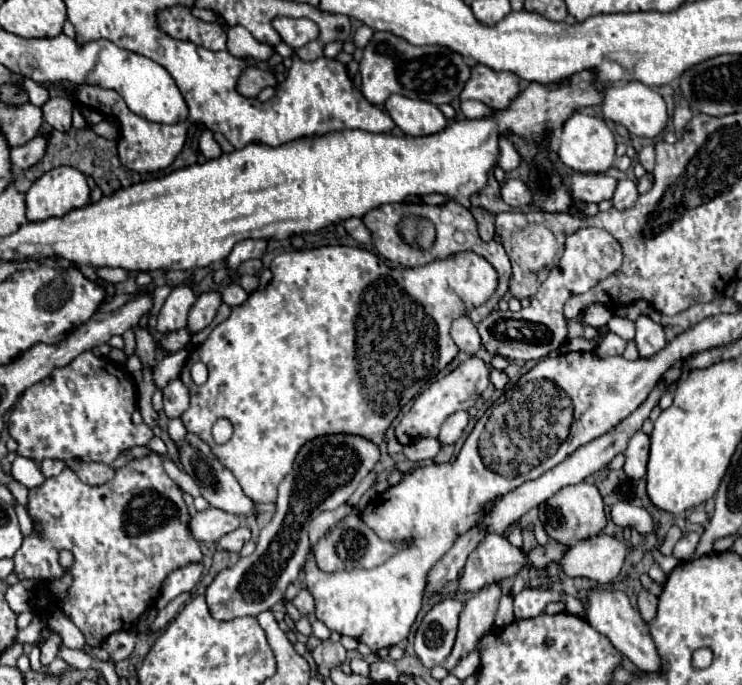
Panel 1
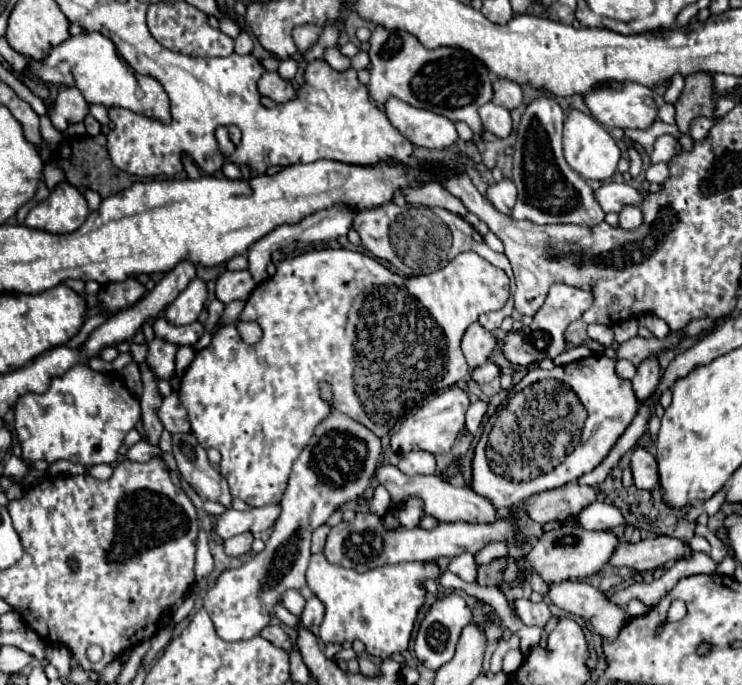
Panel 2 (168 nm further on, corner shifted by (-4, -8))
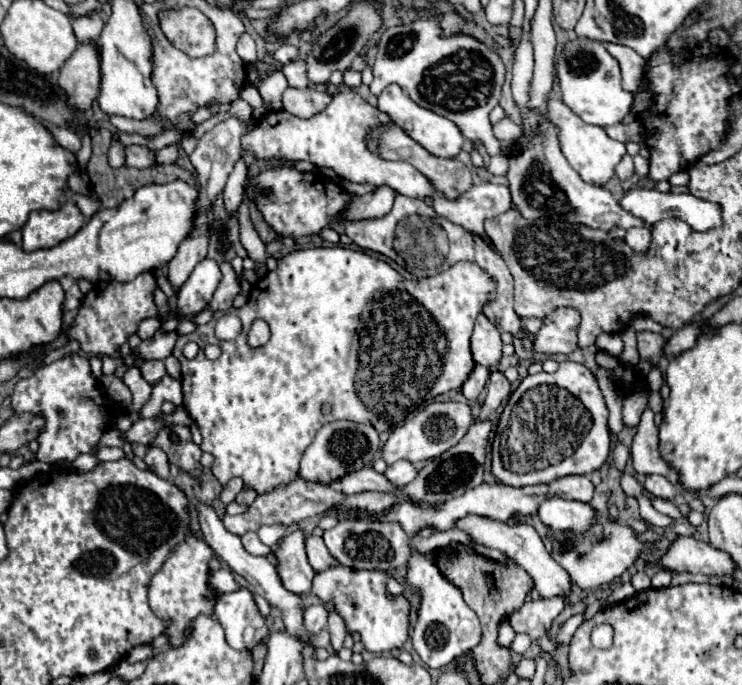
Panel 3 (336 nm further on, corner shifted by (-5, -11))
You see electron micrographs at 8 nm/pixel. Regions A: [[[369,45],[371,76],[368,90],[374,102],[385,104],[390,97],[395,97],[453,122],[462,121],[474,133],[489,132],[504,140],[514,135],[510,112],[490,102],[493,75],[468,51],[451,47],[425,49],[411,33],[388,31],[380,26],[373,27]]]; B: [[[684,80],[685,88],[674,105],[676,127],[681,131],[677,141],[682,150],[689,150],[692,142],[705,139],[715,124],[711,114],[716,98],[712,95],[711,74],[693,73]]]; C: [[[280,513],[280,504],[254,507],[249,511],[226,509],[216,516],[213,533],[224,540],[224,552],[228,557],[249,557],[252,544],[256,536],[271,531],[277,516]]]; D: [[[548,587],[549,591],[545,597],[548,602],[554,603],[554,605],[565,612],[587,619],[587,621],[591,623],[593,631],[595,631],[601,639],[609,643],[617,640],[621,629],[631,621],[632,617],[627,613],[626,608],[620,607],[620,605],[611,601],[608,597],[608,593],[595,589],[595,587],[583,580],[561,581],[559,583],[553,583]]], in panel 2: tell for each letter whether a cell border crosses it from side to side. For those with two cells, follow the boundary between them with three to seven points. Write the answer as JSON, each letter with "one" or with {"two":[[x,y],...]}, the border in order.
{"A":{"two":[[489,102],[485,102],[477,110],[484,131]]},"B":{"two":[[710,116],[697,116],[690,121],[687,133],[694,140]]},"C":{"two":[[255,536],[251,532],[245,531],[224,540]]},"D":"one"}

